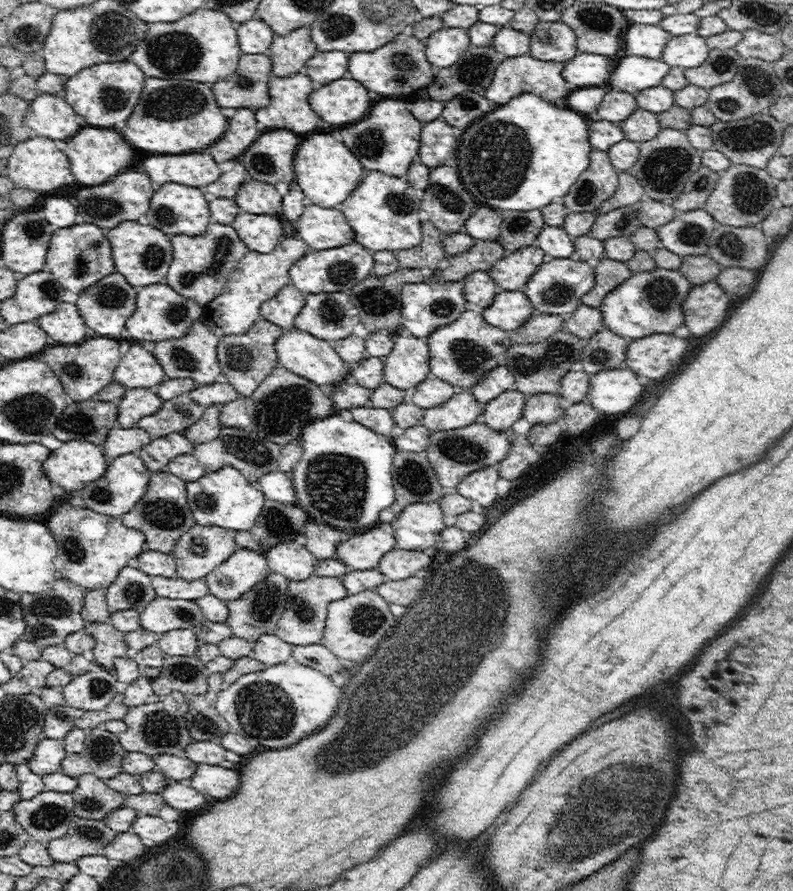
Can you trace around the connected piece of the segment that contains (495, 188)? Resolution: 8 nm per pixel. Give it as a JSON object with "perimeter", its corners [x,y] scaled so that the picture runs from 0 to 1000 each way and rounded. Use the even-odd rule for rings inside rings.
{"perimeter":[[[662,103],[643,111],[638,117],[628,119],[625,122],[619,123],[603,135],[598,136],[590,145],[578,150],[578,191],[583,203],[583,207],[588,210],[588,213],[596,220],[599,228],[604,231],[613,231],[631,235],[639,239],[642,237],[667,237],[673,235],[686,233],[691,229],[699,227],[709,227],[714,218],[716,218],[721,208],[728,203],[728,200],[743,187],[744,174],[743,171],[748,167],[748,164],[743,158],[743,141],[738,137],[738,132],[729,126],[720,123],[706,123],[701,119],[696,119],[694,114],[683,112],[677,105]]]}

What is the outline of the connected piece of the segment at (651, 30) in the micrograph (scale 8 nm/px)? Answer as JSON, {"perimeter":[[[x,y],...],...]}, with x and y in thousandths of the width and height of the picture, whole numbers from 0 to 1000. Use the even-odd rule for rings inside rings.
{"perimeter":[[[796,26],[789,36],[789,59],[822,66],[834,66],[840,49],[847,44],[832,27],[817,29]]]}

